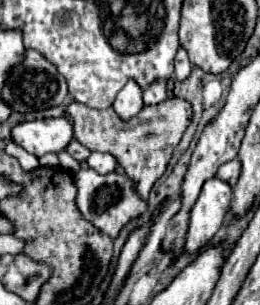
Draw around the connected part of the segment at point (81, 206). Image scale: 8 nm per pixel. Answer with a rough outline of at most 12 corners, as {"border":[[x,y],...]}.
{"border":[[116,170],[76,172],[78,210],[110,238],[148,210]]}

